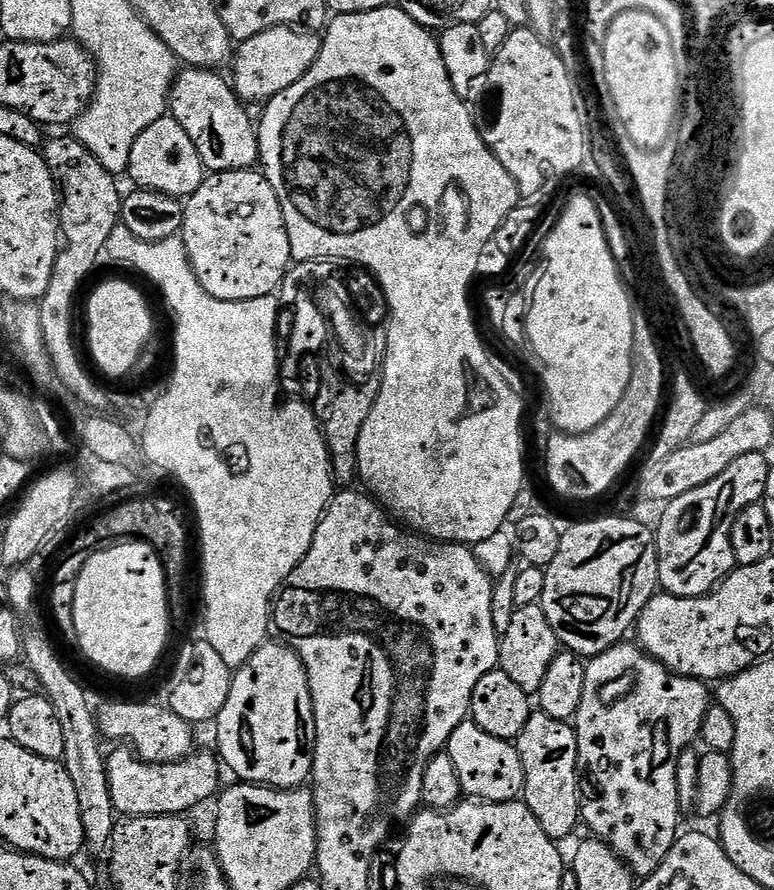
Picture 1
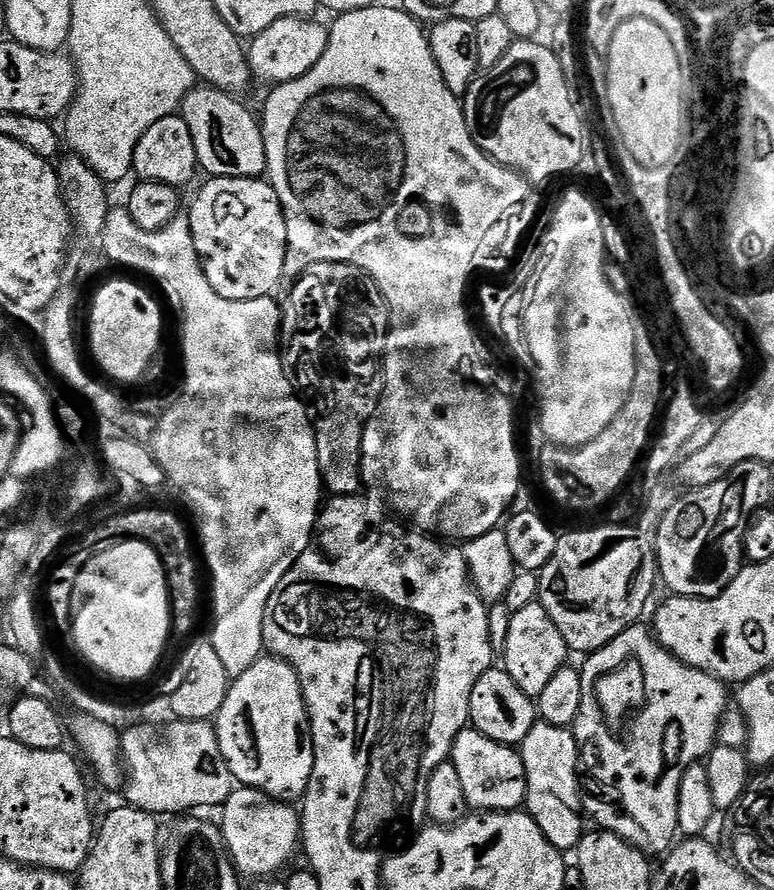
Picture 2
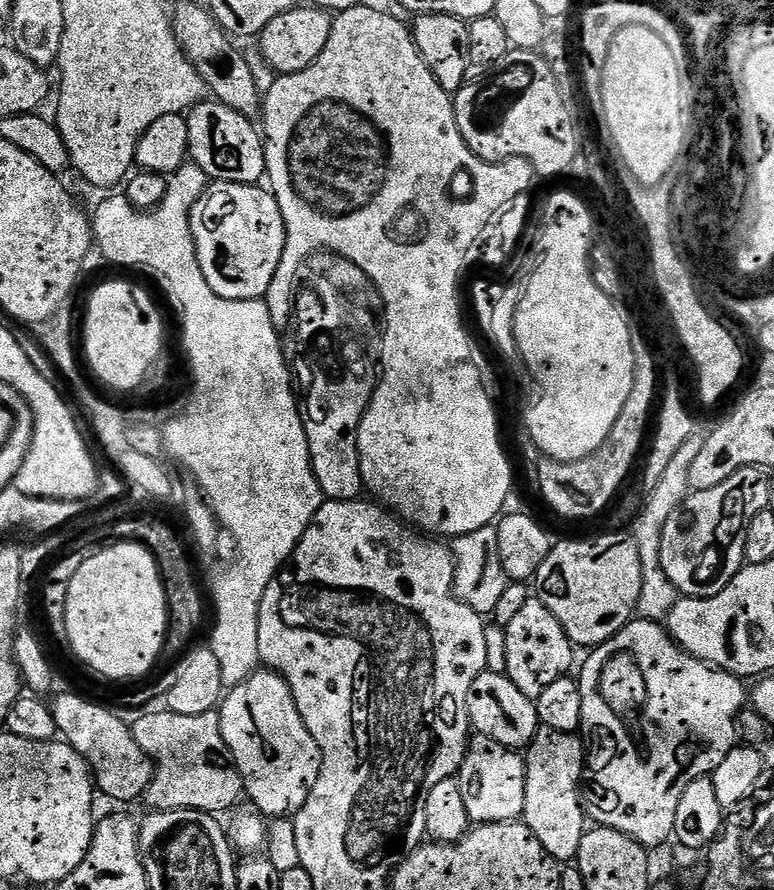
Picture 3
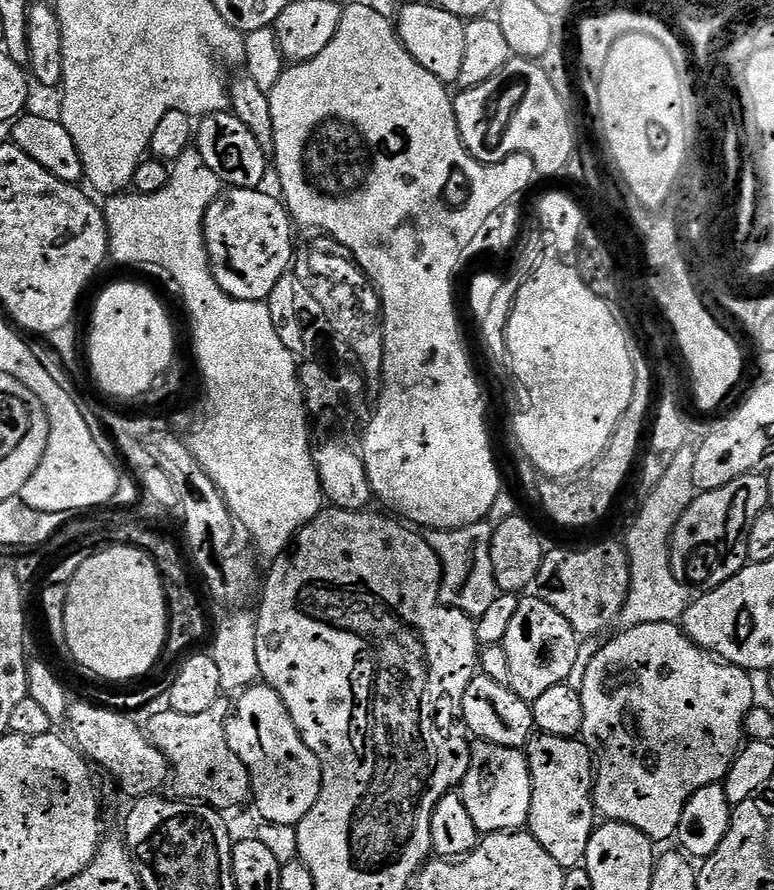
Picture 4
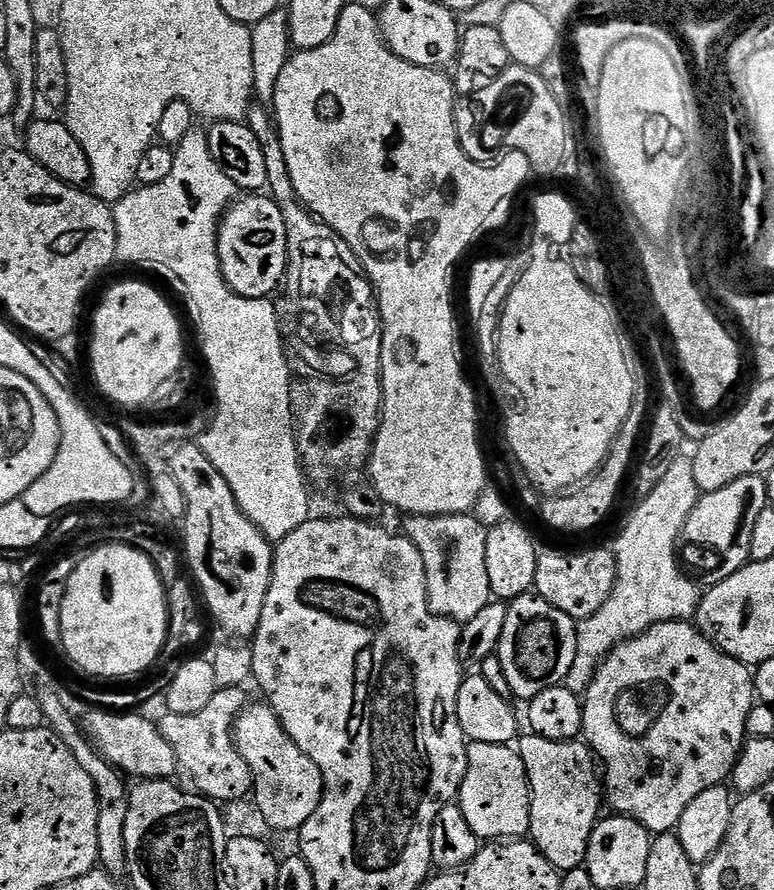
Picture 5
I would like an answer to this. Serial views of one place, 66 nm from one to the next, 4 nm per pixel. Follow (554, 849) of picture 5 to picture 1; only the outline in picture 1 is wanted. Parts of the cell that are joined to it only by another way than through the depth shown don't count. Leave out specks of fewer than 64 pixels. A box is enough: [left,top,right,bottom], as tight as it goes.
[514,710,582,842]

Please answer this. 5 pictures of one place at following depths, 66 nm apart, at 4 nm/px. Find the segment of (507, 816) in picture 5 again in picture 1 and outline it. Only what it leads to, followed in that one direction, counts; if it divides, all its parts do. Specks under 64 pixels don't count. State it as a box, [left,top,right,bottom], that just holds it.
[446,718,524,804]

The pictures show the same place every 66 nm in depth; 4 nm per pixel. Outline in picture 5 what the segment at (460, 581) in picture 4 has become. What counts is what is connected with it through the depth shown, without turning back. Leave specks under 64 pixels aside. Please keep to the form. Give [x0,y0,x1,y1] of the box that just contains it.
[403,514,493,623]

